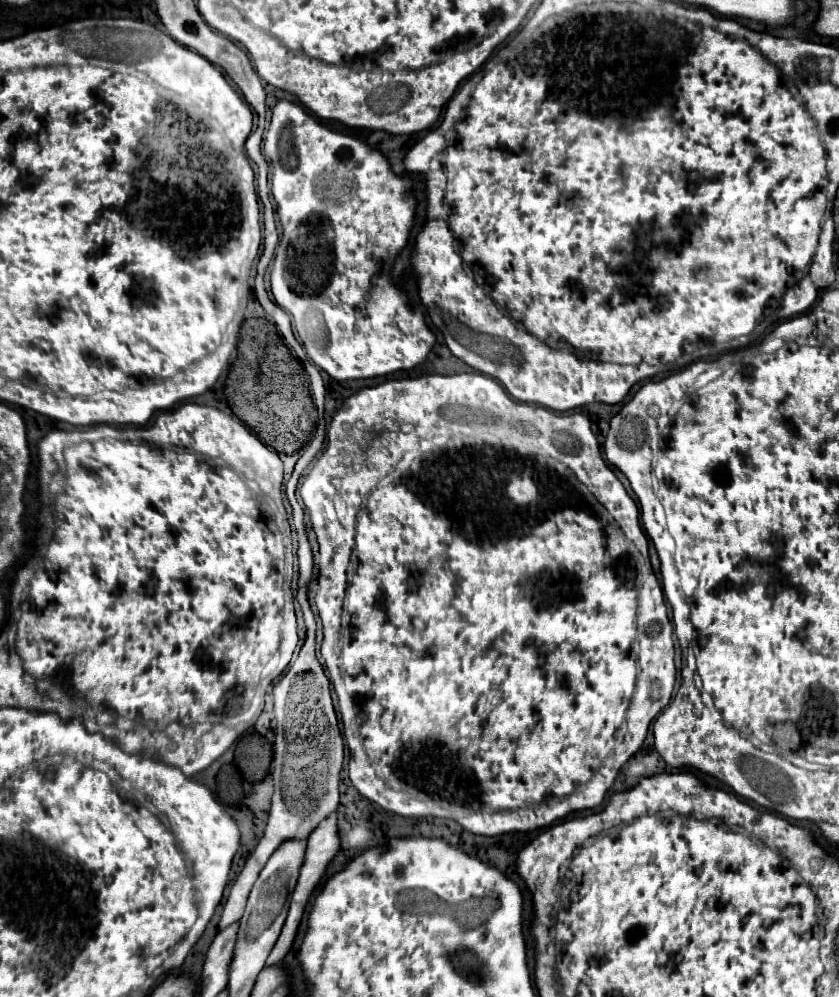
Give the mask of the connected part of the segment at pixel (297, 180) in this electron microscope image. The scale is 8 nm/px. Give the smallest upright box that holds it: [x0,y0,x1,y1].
[262,99,434,381]

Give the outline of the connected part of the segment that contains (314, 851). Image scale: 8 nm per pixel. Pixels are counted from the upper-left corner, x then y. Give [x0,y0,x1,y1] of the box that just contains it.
[266,815,340,967]

